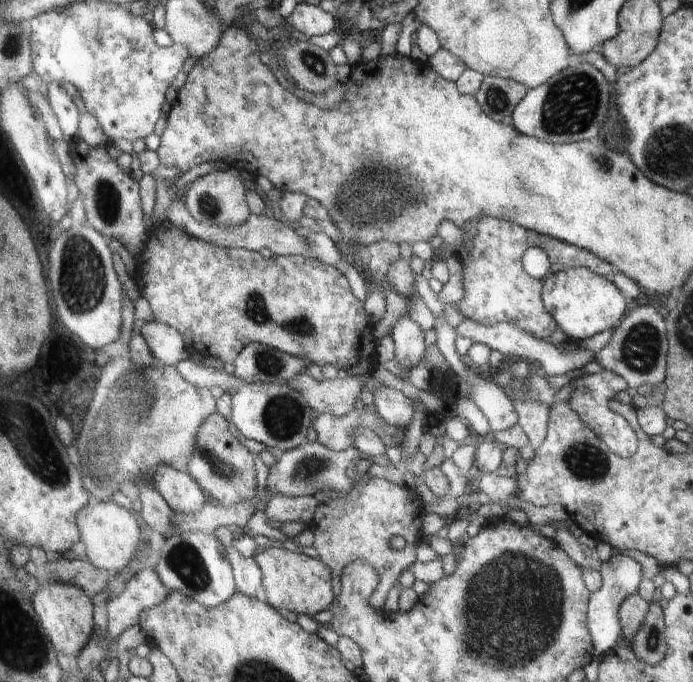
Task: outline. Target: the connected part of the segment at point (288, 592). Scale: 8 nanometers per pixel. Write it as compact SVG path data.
M289 547L266 548L254 557L262 573L266 602L275 609L286 608L298 614L314 617L332 606L333 586L330 586L330 568L321 560L313 559Z

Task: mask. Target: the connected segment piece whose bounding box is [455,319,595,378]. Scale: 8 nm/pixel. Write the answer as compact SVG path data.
M464 319L462 324L457 326L456 334L460 337L468 338L473 343L482 343L489 346L491 350L498 350L507 361L524 360L530 363L540 363L542 365L539 372L546 378L554 374L564 374L569 370L582 368L588 362L594 360L595 353L582 349L580 346L574 346L572 351L562 350L552 345L550 342L539 339L528 331L522 330L516 323L498 323L495 325L481 325L479 322Z

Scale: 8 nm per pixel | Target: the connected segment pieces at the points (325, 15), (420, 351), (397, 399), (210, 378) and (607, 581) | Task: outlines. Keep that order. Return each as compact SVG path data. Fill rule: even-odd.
M306 2L298 3L289 16L288 22L296 30L300 30L306 36L328 34L332 30L338 30L333 13L324 11L318 5Z
M410 316L402 318L392 328L396 362L400 367L414 370L427 348L420 325Z
M382 384L381 388L374 390L374 404L372 409L377 412L388 424L398 429L404 429L412 420L414 412L413 401L406 397L402 391Z
M186 359L177 362L175 367L182 378L189 383L202 388L214 389L219 393L226 392L231 396L246 384L234 373L228 373L224 369L217 370L214 367L208 367L207 363L203 365L195 364L190 359Z
M622 553L613 554L606 562L599 566L602 585L592 596L587 604L587 627L593 635L594 654L597 659L607 655L622 640L621 624L618 611L626 597L638 593L638 584L642 580L642 566L636 560Z

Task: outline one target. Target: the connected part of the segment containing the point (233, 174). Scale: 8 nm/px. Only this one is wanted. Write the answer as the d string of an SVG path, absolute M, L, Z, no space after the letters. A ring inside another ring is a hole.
M234 168L222 171L214 171L208 173L199 179L195 179L190 183L188 190L184 196L184 202L190 214L193 215L198 222L205 225L218 225L221 227L239 227L242 226L251 215L248 203L247 188L242 184L240 173Z

